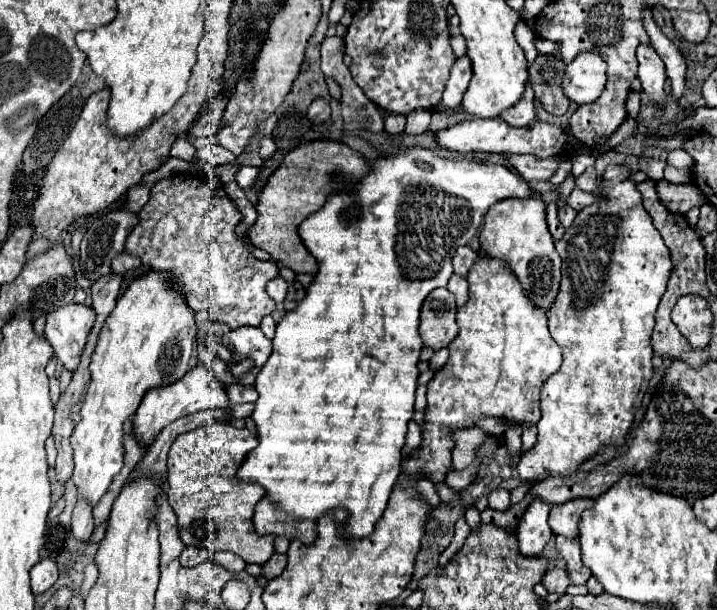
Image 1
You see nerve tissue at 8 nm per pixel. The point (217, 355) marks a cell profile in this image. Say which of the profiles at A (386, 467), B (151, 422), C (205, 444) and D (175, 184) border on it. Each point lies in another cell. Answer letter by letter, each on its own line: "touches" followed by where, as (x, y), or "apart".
A: touches (264, 362)
B: touches (212, 372)
C: apart
D: touches (245, 325)

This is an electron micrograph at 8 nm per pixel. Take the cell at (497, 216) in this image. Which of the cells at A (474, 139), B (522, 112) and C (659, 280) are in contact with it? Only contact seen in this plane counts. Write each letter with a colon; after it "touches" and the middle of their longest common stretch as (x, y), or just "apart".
A: apart
B: apart
C: touches (561, 275)

